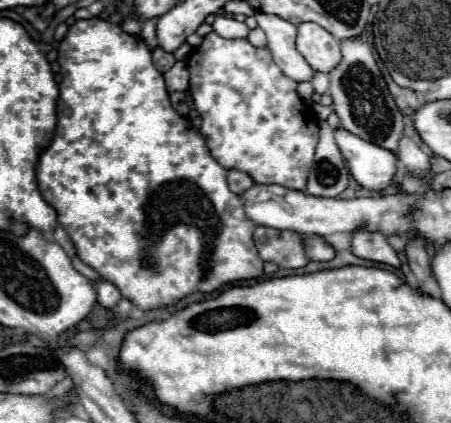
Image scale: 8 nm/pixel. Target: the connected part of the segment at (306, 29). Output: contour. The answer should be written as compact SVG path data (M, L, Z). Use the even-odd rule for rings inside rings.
M306 21L298 25L296 49L314 71L330 73L340 63L340 43L318 23Z

